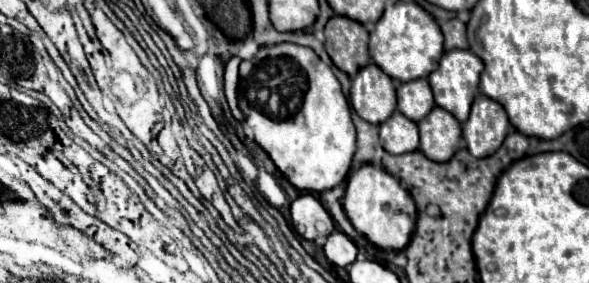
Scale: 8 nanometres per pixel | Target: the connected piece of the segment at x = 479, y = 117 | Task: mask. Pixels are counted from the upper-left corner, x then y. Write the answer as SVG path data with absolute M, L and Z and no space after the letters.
M486 95L476 97L468 121L462 123L468 151L474 157L492 155L502 145L508 129L510 121L504 107Z

